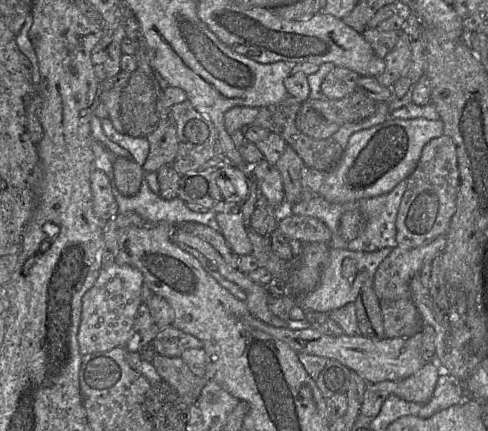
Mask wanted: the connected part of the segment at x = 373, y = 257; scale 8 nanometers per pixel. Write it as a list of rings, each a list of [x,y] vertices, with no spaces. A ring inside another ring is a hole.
[[[389,247],[374,252],[356,252],[347,249],[330,249],[328,264],[324,268],[320,284],[315,290],[306,294],[305,296],[301,296],[300,299],[294,298],[294,300],[297,302],[296,305],[300,305],[305,311],[313,310],[321,313],[329,313],[345,306],[348,303],[355,302],[364,282],[368,278],[375,276],[377,269],[381,263],[391,254],[392,250],[393,248]]]

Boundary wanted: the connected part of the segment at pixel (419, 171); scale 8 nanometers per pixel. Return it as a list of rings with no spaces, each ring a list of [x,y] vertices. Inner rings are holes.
[[[445,134],[423,148],[420,160],[407,179],[407,189],[396,220],[398,247],[419,248],[447,235],[457,208],[460,172],[456,146]]]

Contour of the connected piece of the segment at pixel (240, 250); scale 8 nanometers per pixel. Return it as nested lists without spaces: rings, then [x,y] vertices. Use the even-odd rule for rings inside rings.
[[[218,212],[215,217],[219,231],[235,253],[239,256],[252,254],[253,247],[244,227],[243,214]]]

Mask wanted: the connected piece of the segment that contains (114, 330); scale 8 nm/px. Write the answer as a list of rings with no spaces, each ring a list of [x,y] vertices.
[[[112,262],[101,267],[94,284],[82,298],[77,340],[81,356],[125,346],[141,304],[142,273],[131,266]]]

